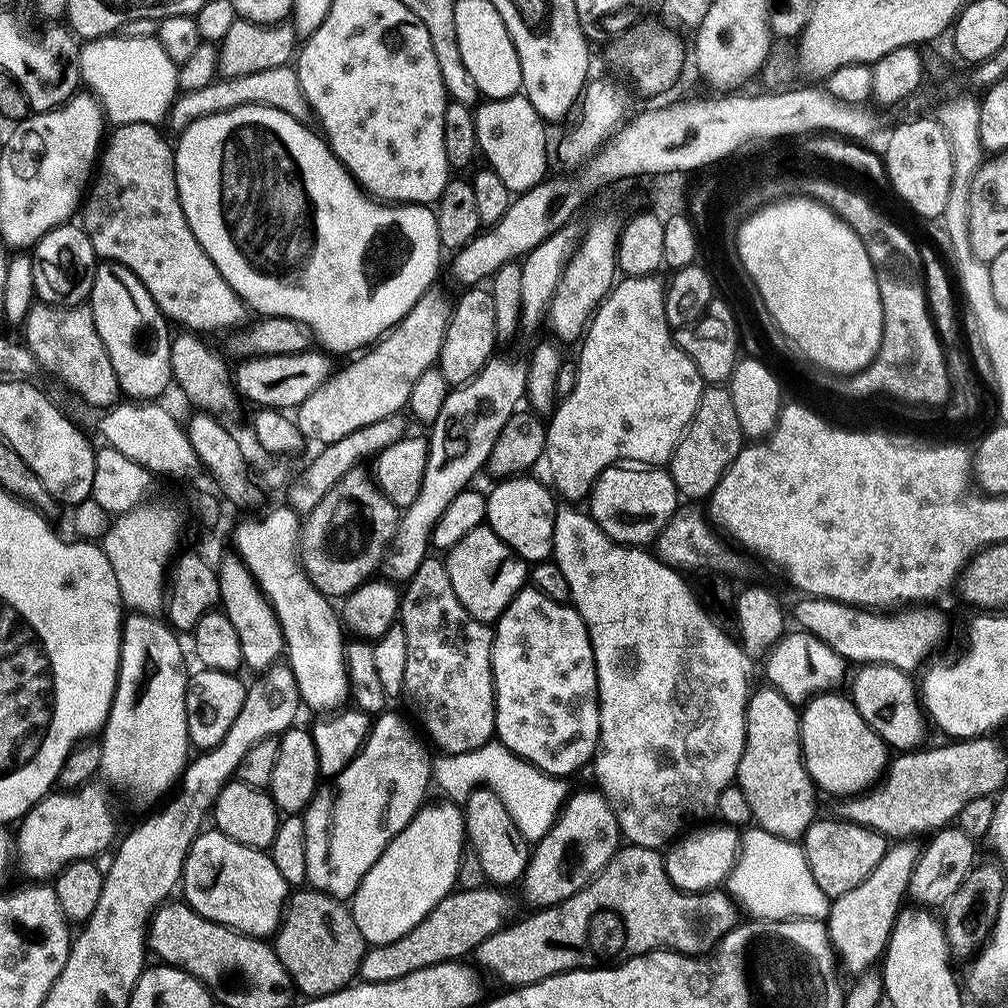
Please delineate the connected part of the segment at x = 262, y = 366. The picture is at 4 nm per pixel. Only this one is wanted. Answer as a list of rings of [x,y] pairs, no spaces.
[[[307,352],[302,355],[263,356],[247,359],[241,363],[243,365],[240,368],[237,367],[235,369],[235,387],[243,399],[247,400],[248,398],[250,401],[258,404],[256,405],[257,407],[283,412],[299,409],[306,402],[307,398],[310,398],[312,394],[316,393],[327,382],[334,372],[331,362],[333,359],[329,355],[322,352],[314,353]]]

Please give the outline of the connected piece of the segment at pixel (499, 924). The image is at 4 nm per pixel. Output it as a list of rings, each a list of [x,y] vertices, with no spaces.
[[[483,886],[480,890],[453,892],[422,923],[398,942],[371,947],[360,967],[361,979],[368,984],[397,981],[407,974],[430,966],[458,962],[475,953],[478,946],[501,931],[511,919],[512,904],[501,889]]]

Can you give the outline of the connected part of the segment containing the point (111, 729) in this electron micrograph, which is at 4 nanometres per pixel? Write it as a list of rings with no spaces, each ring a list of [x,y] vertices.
[[[132,614],[125,619],[114,706],[102,733],[100,771],[108,775],[107,783],[113,789],[133,792],[148,804],[181,783],[194,752],[186,722],[190,667],[184,661],[179,639],[163,619],[155,616]]]

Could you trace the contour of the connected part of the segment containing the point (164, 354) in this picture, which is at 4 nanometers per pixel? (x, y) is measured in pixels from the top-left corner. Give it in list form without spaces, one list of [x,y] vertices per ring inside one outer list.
[[[104,262],[97,267],[96,277],[94,278],[94,286],[90,297],[90,307],[94,314],[94,326],[98,326],[98,334],[102,338],[102,346],[106,346],[106,354],[110,354],[110,362],[114,362],[114,374],[118,374],[118,382],[120,383],[120,391],[129,401],[132,402],[156,402],[161,398],[160,395],[167,390],[168,387],[173,387],[174,377],[172,375],[172,342],[174,332],[171,332],[170,321],[164,315],[164,311],[156,305],[154,298],[150,298],[150,290],[146,290],[146,286],[142,286],[142,282],[130,270],[126,270],[126,266]]]

